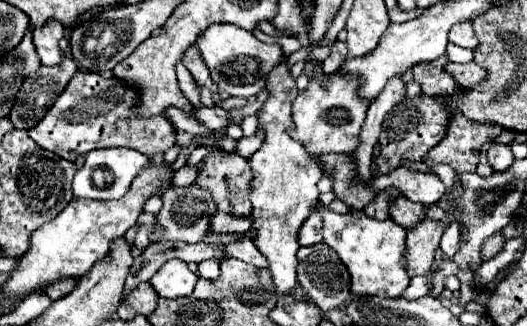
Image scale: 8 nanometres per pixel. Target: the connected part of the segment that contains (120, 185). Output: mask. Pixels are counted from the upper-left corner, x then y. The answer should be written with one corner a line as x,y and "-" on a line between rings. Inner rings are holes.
95,149
85,157
85,165
77,169
73,179
73,195
75,197
91,197
91,199
121,199
137,173
149,163
149,159
133,149

